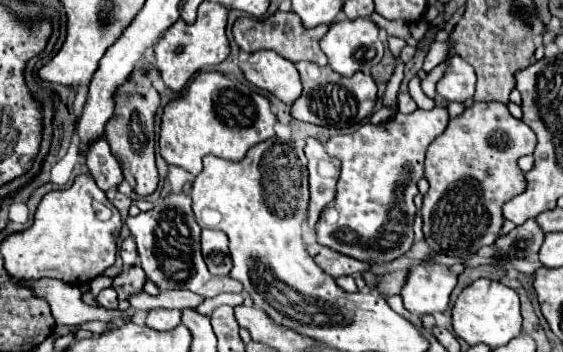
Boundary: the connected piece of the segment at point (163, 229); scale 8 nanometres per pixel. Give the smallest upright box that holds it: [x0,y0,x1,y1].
[125,192,243,298]

